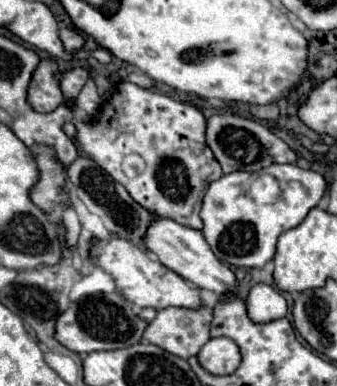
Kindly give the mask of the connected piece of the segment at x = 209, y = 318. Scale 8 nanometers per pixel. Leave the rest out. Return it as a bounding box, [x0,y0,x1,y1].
[145,304,213,356]

